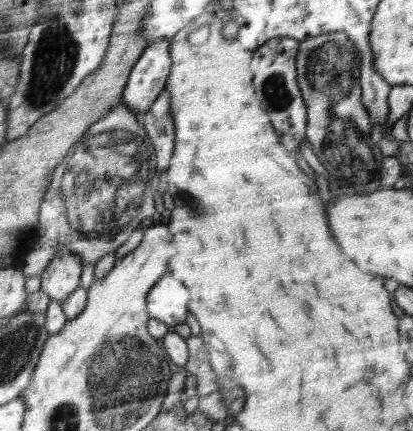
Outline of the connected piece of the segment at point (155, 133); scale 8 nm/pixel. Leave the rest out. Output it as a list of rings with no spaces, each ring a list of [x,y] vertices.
[[[167,86],[153,104],[150,104],[142,119],[142,126],[145,127],[150,144],[155,149],[155,170],[159,170],[163,176],[175,147],[175,125],[170,111],[170,92]]]

